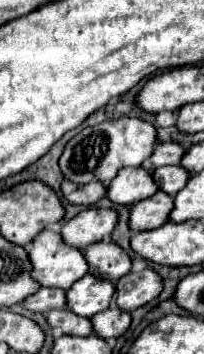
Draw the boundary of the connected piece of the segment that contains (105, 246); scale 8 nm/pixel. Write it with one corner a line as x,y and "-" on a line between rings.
97,242
85,248
85,256
89,260
89,272
95,276
117,282
121,276
131,272
129,254
115,242

